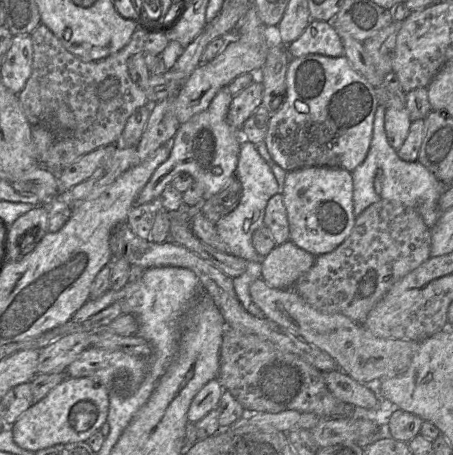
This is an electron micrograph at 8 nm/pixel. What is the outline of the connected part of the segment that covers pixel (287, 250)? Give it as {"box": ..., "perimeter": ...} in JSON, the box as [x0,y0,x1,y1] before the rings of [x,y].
{"box":[261,240,315,289],"perimeter":[[[288,240],[262,258],[261,278],[271,287],[292,289],[314,264],[315,256]]]}

